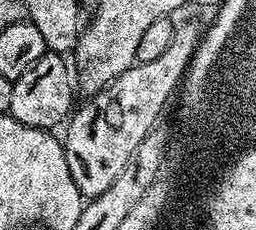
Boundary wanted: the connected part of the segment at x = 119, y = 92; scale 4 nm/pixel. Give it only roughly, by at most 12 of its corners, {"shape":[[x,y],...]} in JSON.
{"shape":[[174,25],[158,58],[88,95],[64,127],[86,199],[115,184],[158,125],[202,33]]}

